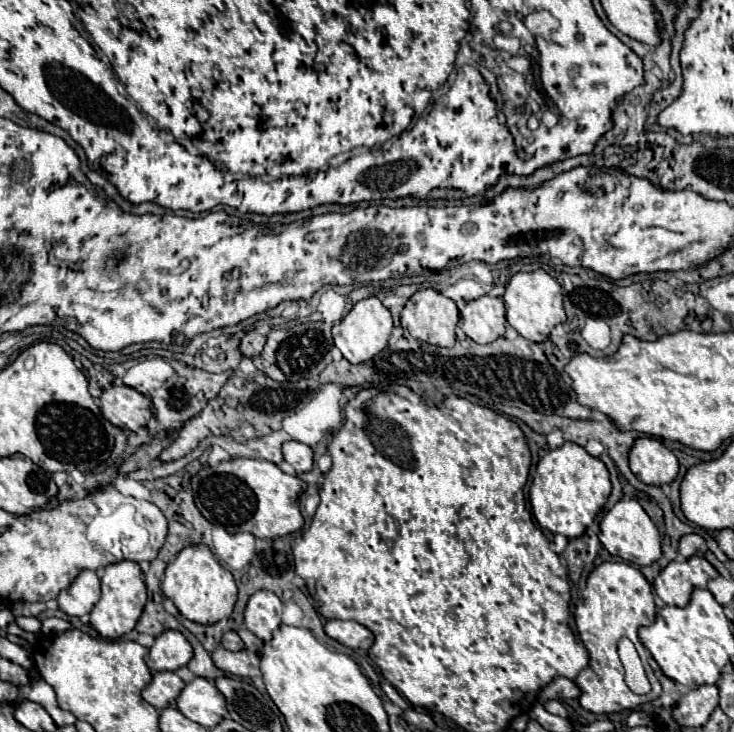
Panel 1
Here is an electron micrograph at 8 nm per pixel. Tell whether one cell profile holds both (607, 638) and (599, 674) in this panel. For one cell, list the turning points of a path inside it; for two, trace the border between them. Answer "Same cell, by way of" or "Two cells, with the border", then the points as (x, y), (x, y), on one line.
Same cell, by way of (598, 651), (602, 667)

